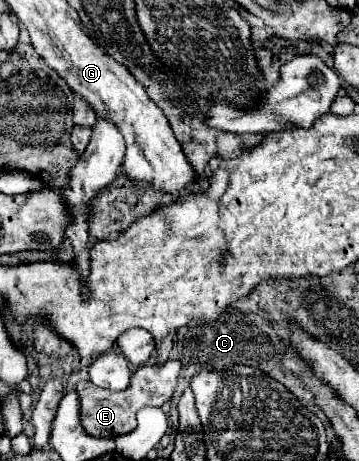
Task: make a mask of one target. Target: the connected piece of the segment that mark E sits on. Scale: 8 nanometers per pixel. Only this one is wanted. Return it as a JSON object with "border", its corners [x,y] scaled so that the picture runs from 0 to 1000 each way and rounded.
{"border":[[[465,783],[454,792],[396,794],[368,811],[359,844],[337,852],[315,852],[304,844],[281,844],[270,835],[253,835],[253,826],[220,826],[214,831],[214,857],[226,866],[226,918],[237,935],[259,948],[331,948],[348,939],[365,939],[382,922],[376,900],[393,883],[448,883],[460,879],[487,839],[493,839],[493,813],[499,813],[499,783]]]}

